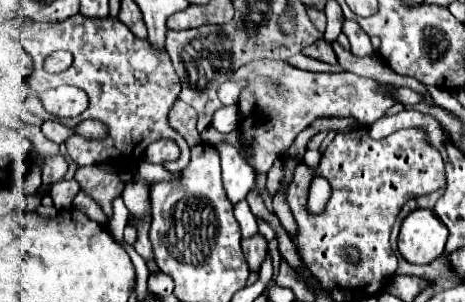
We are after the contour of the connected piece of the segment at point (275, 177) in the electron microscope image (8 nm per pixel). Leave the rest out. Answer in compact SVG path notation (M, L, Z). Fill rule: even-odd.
M277 159L277 161L273 163L273 167L269 169L269 173L267 173L267 185L265 185L265 189L267 189L267 193L273 197L273 195L277 195L277 189L279 189L279 185L281 185L281 159Z

